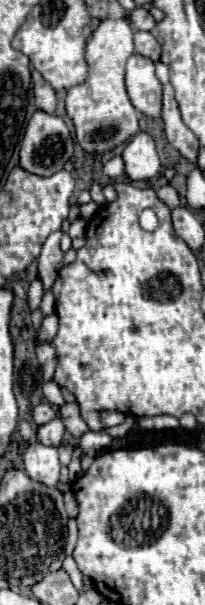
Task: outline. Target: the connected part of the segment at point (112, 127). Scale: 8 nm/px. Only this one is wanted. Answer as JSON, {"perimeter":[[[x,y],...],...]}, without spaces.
{"perimeter":[[[103,20],[93,32],[85,48],[85,62],[89,66],[87,80],[67,90],[65,110],[73,120],[79,146],[93,156],[103,156],[125,144],[139,132],[137,110],[125,92],[125,62],[133,54],[133,30],[127,20]]]}

